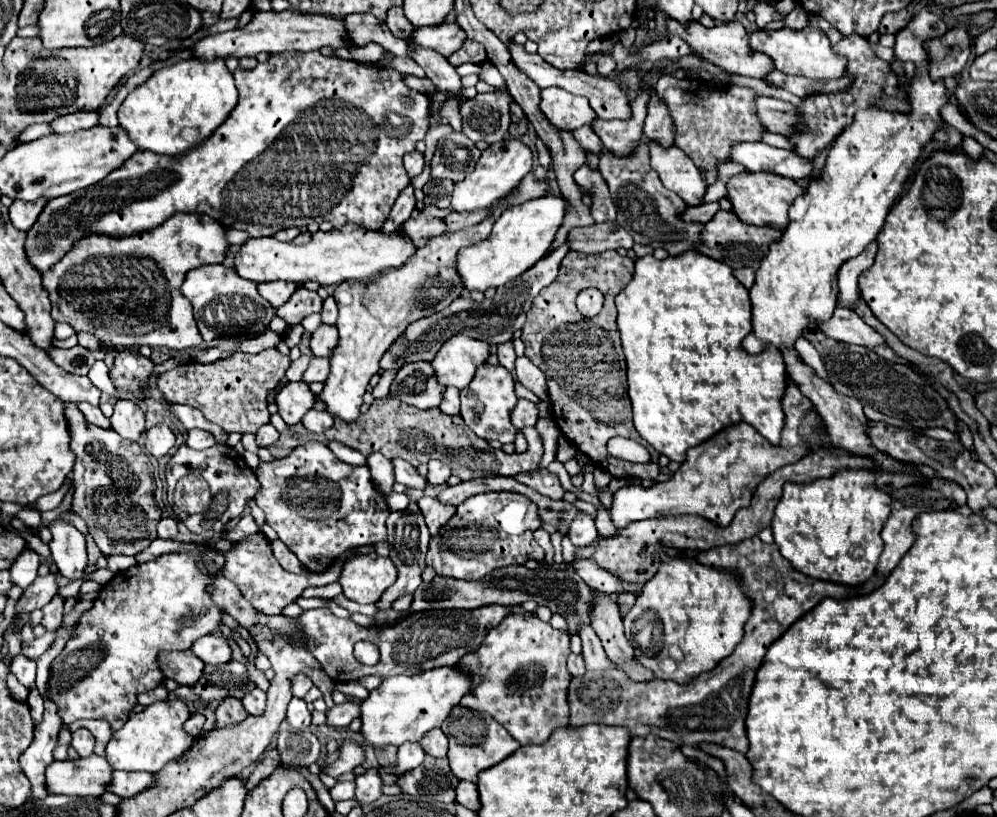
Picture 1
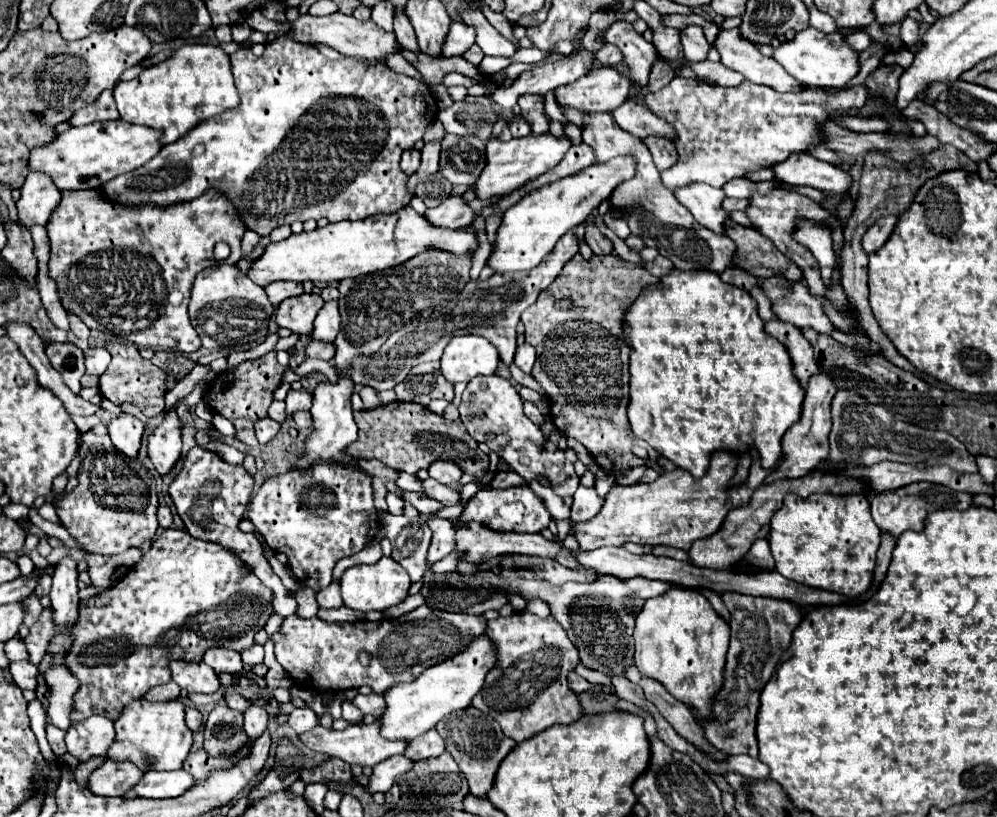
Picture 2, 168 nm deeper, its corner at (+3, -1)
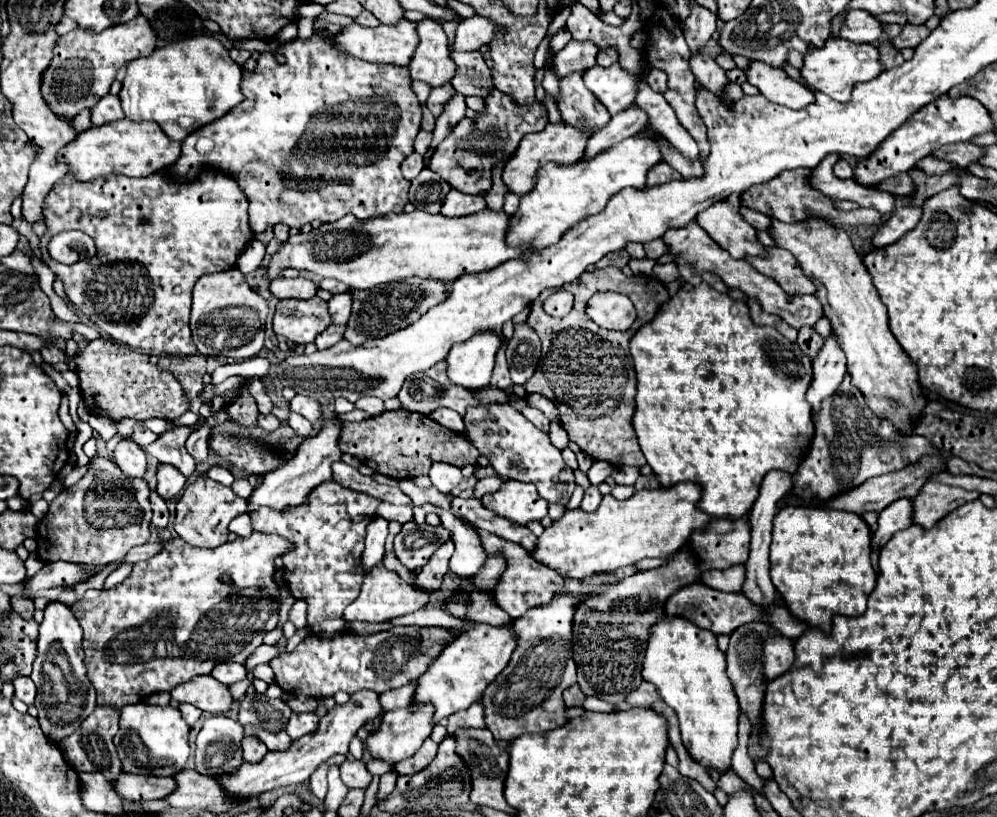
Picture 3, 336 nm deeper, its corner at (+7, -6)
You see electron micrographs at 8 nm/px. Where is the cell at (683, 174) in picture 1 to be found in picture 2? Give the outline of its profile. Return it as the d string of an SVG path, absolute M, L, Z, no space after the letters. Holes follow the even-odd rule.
M687 184L675 190L675 198L693 214L693 218L699 224L705 224L705 228L711 228L713 232L723 232L723 220L727 214L721 208L721 200L725 198L725 192L719 188L713 188L709 184Z

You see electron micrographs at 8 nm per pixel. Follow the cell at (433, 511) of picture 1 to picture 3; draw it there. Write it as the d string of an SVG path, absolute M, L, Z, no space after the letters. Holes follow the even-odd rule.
M451 543L441 545L433 553L431 561L419 571L415 587L421 589L421 591L427 591L427 593L439 591L441 583L443 583L443 575L449 571L449 559L451 559L451 555L453 555L453 545Z

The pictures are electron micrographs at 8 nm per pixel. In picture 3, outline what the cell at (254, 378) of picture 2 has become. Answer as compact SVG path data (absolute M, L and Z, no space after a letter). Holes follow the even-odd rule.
M245 387L241 389L241 395L231 405L227 405L227 411L229 411L229 417L231 419L243 423L245 427L257 425L259 409L257 409L257 403L253 401L253 397L247 393Z

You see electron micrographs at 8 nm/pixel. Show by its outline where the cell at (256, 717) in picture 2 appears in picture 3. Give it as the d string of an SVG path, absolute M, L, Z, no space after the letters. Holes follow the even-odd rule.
M245 737L243 739L243 761L247 763L259 763L267 753L267 747L257 737Z

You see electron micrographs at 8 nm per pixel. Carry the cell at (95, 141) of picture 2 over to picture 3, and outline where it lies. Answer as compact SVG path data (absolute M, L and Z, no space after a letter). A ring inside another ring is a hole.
M119 119L79 133L75 141L63 147L63 153L59 153L59 161L67 161L69 173L81 177L81 181L89 181L91 177L103 177L103 173L147 177L175 163L179 155L181 155L181 143L167 139L163 129L155 121Z

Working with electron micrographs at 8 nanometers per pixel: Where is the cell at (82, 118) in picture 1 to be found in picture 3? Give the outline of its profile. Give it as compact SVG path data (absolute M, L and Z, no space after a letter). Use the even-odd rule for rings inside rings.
M107 95L107 97L103 97L103 101L99 101L99 103L93 107L91 123L93 123L95 127L99 127L99 125L111 123L111 121L123 119L123 117L125 117L125 113L123 113L123 107L121 107L119 97Z

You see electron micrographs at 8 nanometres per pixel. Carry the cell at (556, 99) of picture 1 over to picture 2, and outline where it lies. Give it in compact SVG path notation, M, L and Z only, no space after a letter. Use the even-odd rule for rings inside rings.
M597 68L571 84L555 88L555 102L561 110L575 108L587 114L609 112L629 96L631 82L615 68Z

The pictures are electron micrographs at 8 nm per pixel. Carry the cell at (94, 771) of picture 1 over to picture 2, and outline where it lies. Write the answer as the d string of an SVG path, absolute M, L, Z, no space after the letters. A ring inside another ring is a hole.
M105 760L103 766L91 772L87 788L97 796L123 796L139 782L139 776L143 776L143 772L135 768L135 764L115 764L113 760Z

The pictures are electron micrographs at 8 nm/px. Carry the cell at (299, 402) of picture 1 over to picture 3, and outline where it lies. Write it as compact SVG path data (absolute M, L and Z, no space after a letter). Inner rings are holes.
M295 395L293 399L291 399L291 411L295 411L295 413L299 413L299 415L303 415L305 419L309 419L311 423L315 423L317 419L321 419L323 417L323 413L321 413L321 403L317 401L317 399L313 399L313 397L305 397L305 395Z

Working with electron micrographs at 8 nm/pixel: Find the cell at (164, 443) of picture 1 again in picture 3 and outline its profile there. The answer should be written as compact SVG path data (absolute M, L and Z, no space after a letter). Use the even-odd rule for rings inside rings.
M161 463L159 469L157 469L157 481L159 481L157 483L157 493L167 501L167 499L173 499L179 491L183 491L187 479L173 465Z

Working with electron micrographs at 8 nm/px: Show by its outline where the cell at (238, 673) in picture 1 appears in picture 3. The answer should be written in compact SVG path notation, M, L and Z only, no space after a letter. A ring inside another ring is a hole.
M263 693L245 695L241 699L239 723L241 725L263 725L271 733L285 731L291 717L291 709L281 699L269 699Z

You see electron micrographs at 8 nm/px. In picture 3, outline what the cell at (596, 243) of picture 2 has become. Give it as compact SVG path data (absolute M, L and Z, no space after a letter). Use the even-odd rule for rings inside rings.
M615 251L615 253L609 253L607 257L603 257L599 263L597 263L597 267L607 267L607 265L613 265L613 267L625 267L627 263L629 263L629 253L627 251Z

